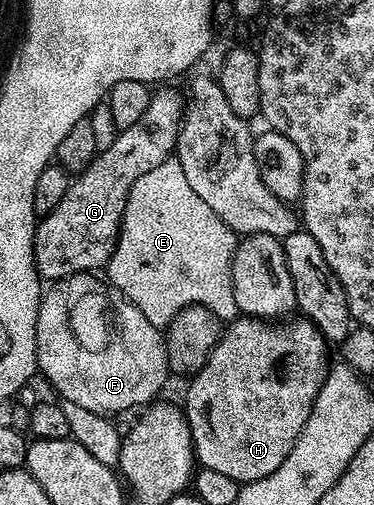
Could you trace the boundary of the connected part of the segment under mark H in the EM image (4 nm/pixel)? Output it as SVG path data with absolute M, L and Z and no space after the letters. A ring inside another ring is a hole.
M248 316L230 321L207 364L188 379L189 391L185 394L183 409L191 428L193 453L204 469L219 472L235 484L263 480L263 476L271 476L271 472L287 460L287 452L295 448L295 440L299 440L299 432L303 432L303 424L307 424L307 416L311 416L315 396L319 396L319 388L323 388L323 380L331 365L330 343L315 324L300 321L278 324Z

